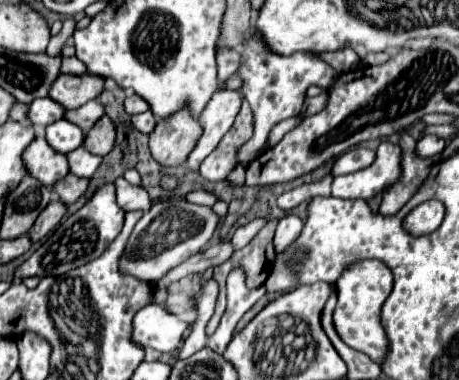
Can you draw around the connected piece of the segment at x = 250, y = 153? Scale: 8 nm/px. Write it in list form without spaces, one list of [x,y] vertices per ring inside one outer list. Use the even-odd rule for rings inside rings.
[[[251,31],[251,37],[247,39],[245,49],[241,53],[241,67],[237,71],[237,75],[243,81],[239,91],[249,101],[253,111],[253,123],[255,123],[253,137],[239,149],[237,157],[241,165],[249,165],[251,161],[255,161],[255,157],[259,157],[265,151],[269,133],[279,121],[299,115],[301,105],[305,101],[305,91],[311,85],[329,89],[337,77],[335,69],[329,63],[325,63],[317,53],[307,51],[307,53],[293,53],[291,57],[277,57],[277,53],[265,51],[263,45],[255,41],[259,39],[255,39],[255,31]]]

